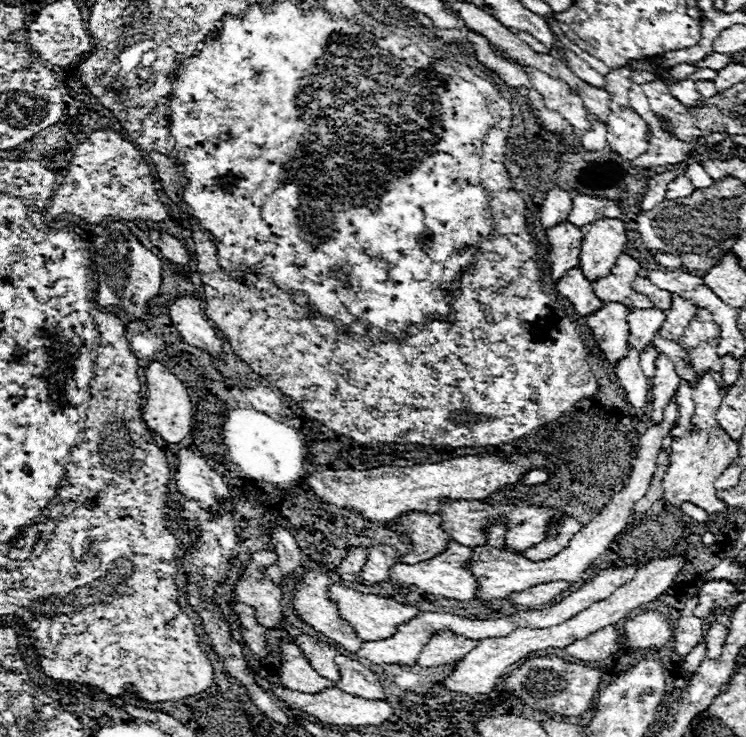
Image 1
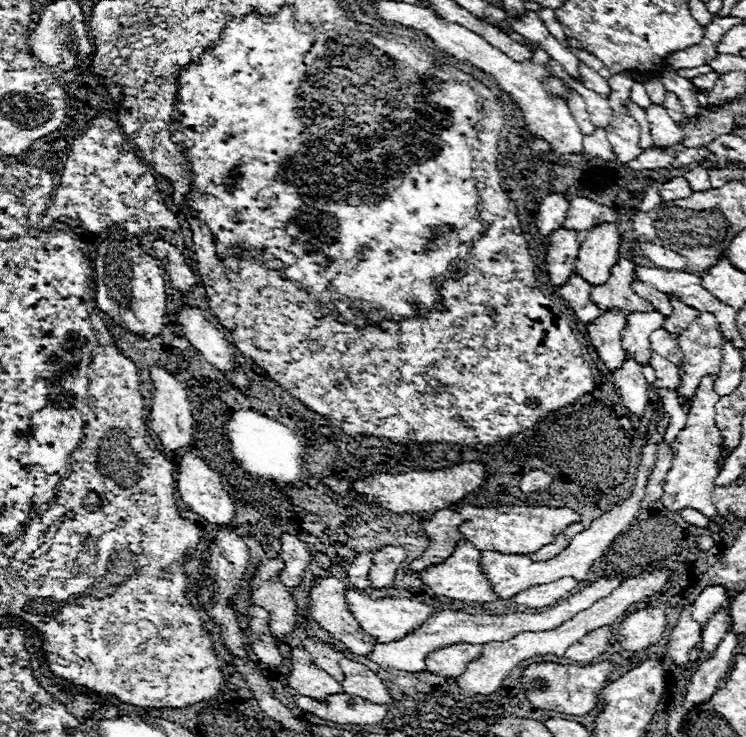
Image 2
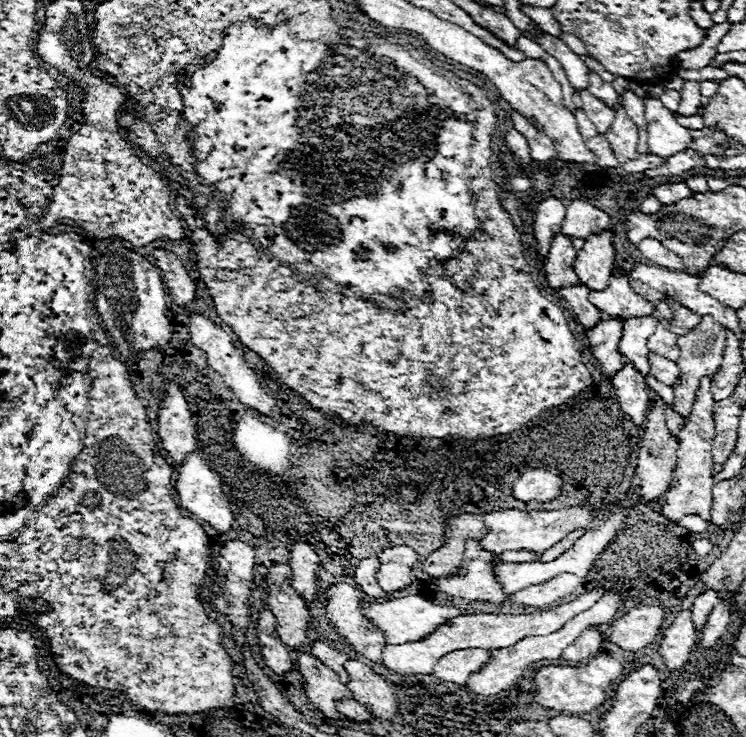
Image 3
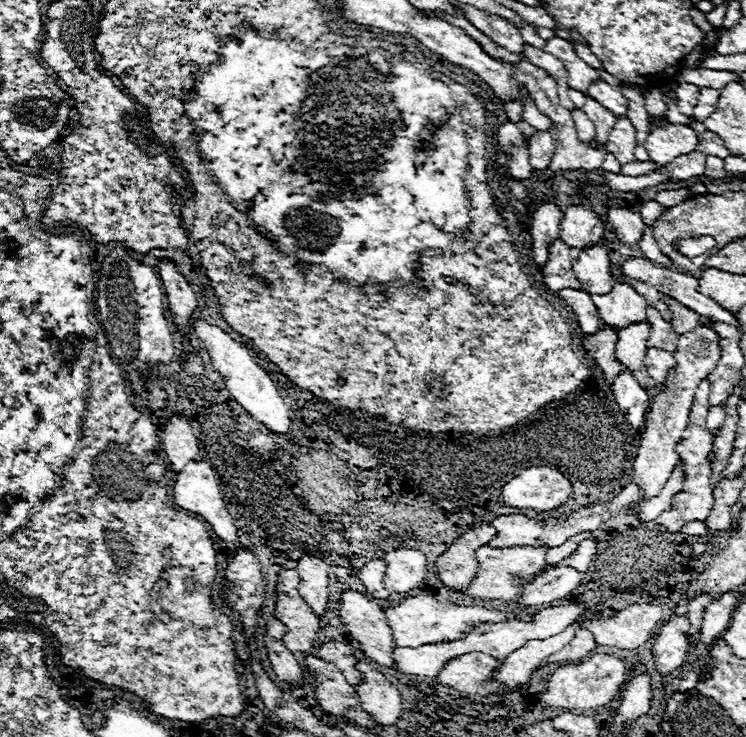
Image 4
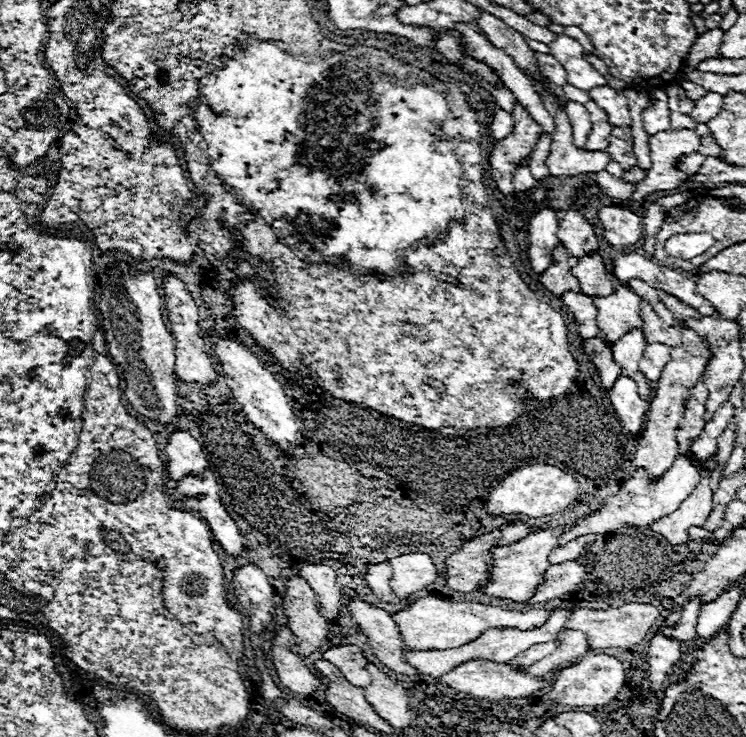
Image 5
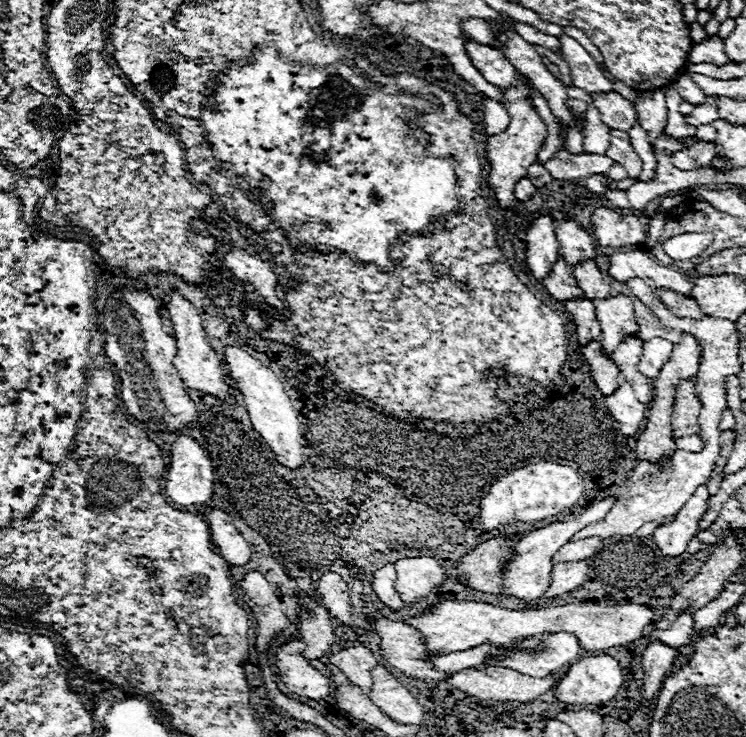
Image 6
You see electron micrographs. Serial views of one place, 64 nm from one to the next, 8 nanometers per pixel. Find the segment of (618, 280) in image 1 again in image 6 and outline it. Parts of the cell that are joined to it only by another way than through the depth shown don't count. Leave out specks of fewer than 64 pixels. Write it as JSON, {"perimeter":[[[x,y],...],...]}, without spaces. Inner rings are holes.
{"perimeter":[[[618,294],[610,298],[596,298],[596,320],[600,320],[602,348],[612,354],[614,348],[630,334],[638,332],[634,302],[630,296]]]}

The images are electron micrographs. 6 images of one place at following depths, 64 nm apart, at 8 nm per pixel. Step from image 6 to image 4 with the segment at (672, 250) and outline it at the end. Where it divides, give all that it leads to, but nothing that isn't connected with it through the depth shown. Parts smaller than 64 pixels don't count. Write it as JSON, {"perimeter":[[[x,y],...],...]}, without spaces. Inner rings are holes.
{"perimeter":[[[700,236],[700,238],[690,238],[690,240],[680,240],[678,242],[678,250],[684,254],[684,256],[698,256],[698,254],[704,254],[706,250],[714,248],[716,242],[714,238],[710,236]]]}

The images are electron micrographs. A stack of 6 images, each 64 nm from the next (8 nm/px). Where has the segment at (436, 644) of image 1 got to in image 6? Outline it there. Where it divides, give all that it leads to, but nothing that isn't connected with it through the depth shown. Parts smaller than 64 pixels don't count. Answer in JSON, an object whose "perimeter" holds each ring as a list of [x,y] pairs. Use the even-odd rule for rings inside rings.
{"perimeter":[[[484,666],[480,670],[474,668],[464,668],[460,672],[454,672],[454,676],[446,678],[448,684],[452,684],[454,688],[482,698],[482,700],[520,700],[520,702],[532,702],[536,696],[544,694],[546,690],[550,690],[554,686],[554,678],[532,678],[532,676],[524,676],[512,668],[504,668],[504,666]]]}

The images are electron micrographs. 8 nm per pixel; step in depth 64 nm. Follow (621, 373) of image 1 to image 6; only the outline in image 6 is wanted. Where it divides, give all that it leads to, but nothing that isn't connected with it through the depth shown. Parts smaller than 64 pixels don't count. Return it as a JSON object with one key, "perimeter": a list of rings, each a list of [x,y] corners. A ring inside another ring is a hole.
{"perimeter":[[[622,382],[618,390],[614,390],[606,398],[606,406],[626,436],[634,436],[640,430],[646,416],[646,408],[648,408],[646,404],[636,400],[634,390],[628,382]]]}

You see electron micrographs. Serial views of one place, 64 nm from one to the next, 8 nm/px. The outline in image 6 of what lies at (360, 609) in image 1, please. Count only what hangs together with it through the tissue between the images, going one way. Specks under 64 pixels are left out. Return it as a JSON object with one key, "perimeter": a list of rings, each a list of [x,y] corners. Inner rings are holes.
{"perimeter":[[[442,600],[430,606],[428,610],[408,618],[406,624],[416,628],[424,636],[426,648],[434,652],[466,650],[488,640],[496,644],[510,644],[522,636],[552,634],[558,630],[576,634],[584,650],[596,652],[596,650],[606,650],[612,646],[624,646],[636,642],[642,636],[644,628],[652,624],[652,620],[654,620],[654,610],[640,604],[598,606],[594,602],[580,602],[580,604],[566,604],[566,606],[542,608],[542,610],[508,610],[482,602]]]}

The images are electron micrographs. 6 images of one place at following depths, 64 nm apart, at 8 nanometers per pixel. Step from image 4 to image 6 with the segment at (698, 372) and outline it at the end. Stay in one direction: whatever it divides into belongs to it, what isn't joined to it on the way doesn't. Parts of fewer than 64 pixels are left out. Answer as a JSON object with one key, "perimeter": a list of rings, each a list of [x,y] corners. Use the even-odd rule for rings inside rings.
{"perimeter":[[[682,332],[682,342],[674,344],[670,360],[664,364],[664,368],[660,370],[660,376],[654,382],[654,400],[652,400],[650,410],[648,410],[648,424],[646,424],[646,428],[640,434],[638,444],[636,444],[636,460],[648,460],[652,464],[658,464],[676,452],[674,434],[672,434],[672,408],[674,408],[676,390],[678,390],[678,384],[682,382],[682,378],[688,380],[688,378],[694,378],[698,374],[700,360],[702,360],[702,348],[700,348],[698,340],[692,334]]]}

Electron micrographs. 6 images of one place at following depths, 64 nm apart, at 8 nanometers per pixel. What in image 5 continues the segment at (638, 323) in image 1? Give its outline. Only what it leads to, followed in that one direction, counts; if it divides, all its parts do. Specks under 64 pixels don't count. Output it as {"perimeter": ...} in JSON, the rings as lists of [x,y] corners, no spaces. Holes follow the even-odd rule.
{"perimeter":[[[634,328],[634,330],[626,332],[620,340],[616,340],[612,352],[614,352],[616,364],[620,364],[620,368],[624,368],[624,374],[632,376],[632,380],[636,380],[638,392],[642,396],[648,396],[650,394],[650,380],[638,370],[638,364],[644,356],[644,348],[646,348],[644,332],[642,332],[642,328]]]}

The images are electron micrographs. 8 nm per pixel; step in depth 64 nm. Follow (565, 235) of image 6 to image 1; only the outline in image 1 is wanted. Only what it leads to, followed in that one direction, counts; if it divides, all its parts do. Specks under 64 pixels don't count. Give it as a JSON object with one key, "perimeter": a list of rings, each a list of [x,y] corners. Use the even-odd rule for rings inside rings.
{"perimeter":[[[576,194],[568,220],[578,228],[582,228],[600,218],[620,218],[620,216],[622,216],[622,208],[618,206],[618,202],[600,196]]]}

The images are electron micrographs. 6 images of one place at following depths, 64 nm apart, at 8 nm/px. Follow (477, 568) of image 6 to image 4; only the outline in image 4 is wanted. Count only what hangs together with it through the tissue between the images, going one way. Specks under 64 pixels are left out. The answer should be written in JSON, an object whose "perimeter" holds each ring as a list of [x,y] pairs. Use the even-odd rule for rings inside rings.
{"perimeter":[[[474,524],[470,526],[462,536],[458,536],[450,550],[440,554],[434,560],[434,572],[442,578],[446,586],[454,588],[466,588],[478,568],[478,562],[474,558],[474,550],[478,546],[488,544],[496,530],[490,524]]]}

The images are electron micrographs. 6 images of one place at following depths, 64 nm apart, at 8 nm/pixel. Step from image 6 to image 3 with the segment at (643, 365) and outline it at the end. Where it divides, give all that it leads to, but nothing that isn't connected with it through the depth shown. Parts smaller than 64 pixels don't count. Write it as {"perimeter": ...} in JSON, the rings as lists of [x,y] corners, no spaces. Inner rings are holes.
{"perimeter":[[[650,352],[648,360],[650,360],[650,372],[656,376],[658,382],[662,382],[666,386],[676,384],[676,380],[680,378],[680,370],[678,370],[676,362],[672,362],[668,358],[662,358],[662,356],[654,354],[654,352]]]}

